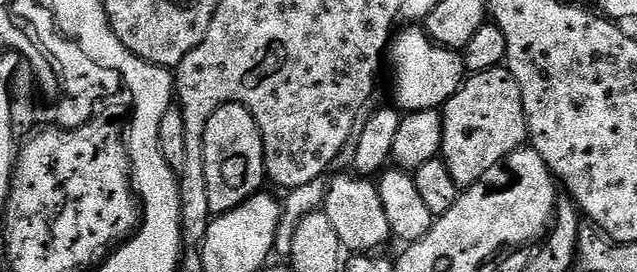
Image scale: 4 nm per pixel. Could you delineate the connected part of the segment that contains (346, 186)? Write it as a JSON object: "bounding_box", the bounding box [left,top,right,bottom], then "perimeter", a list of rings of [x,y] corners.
{"bounding_box":[324,174,391,254],"perimeter":[[[349,174],[329,181],[324,210],[331,220],[343,249],[350,254],[374,254],[386,243],[391,243],[388,214],[384,214],[384,202],[380,202],[380,190],[373,179]]]}

